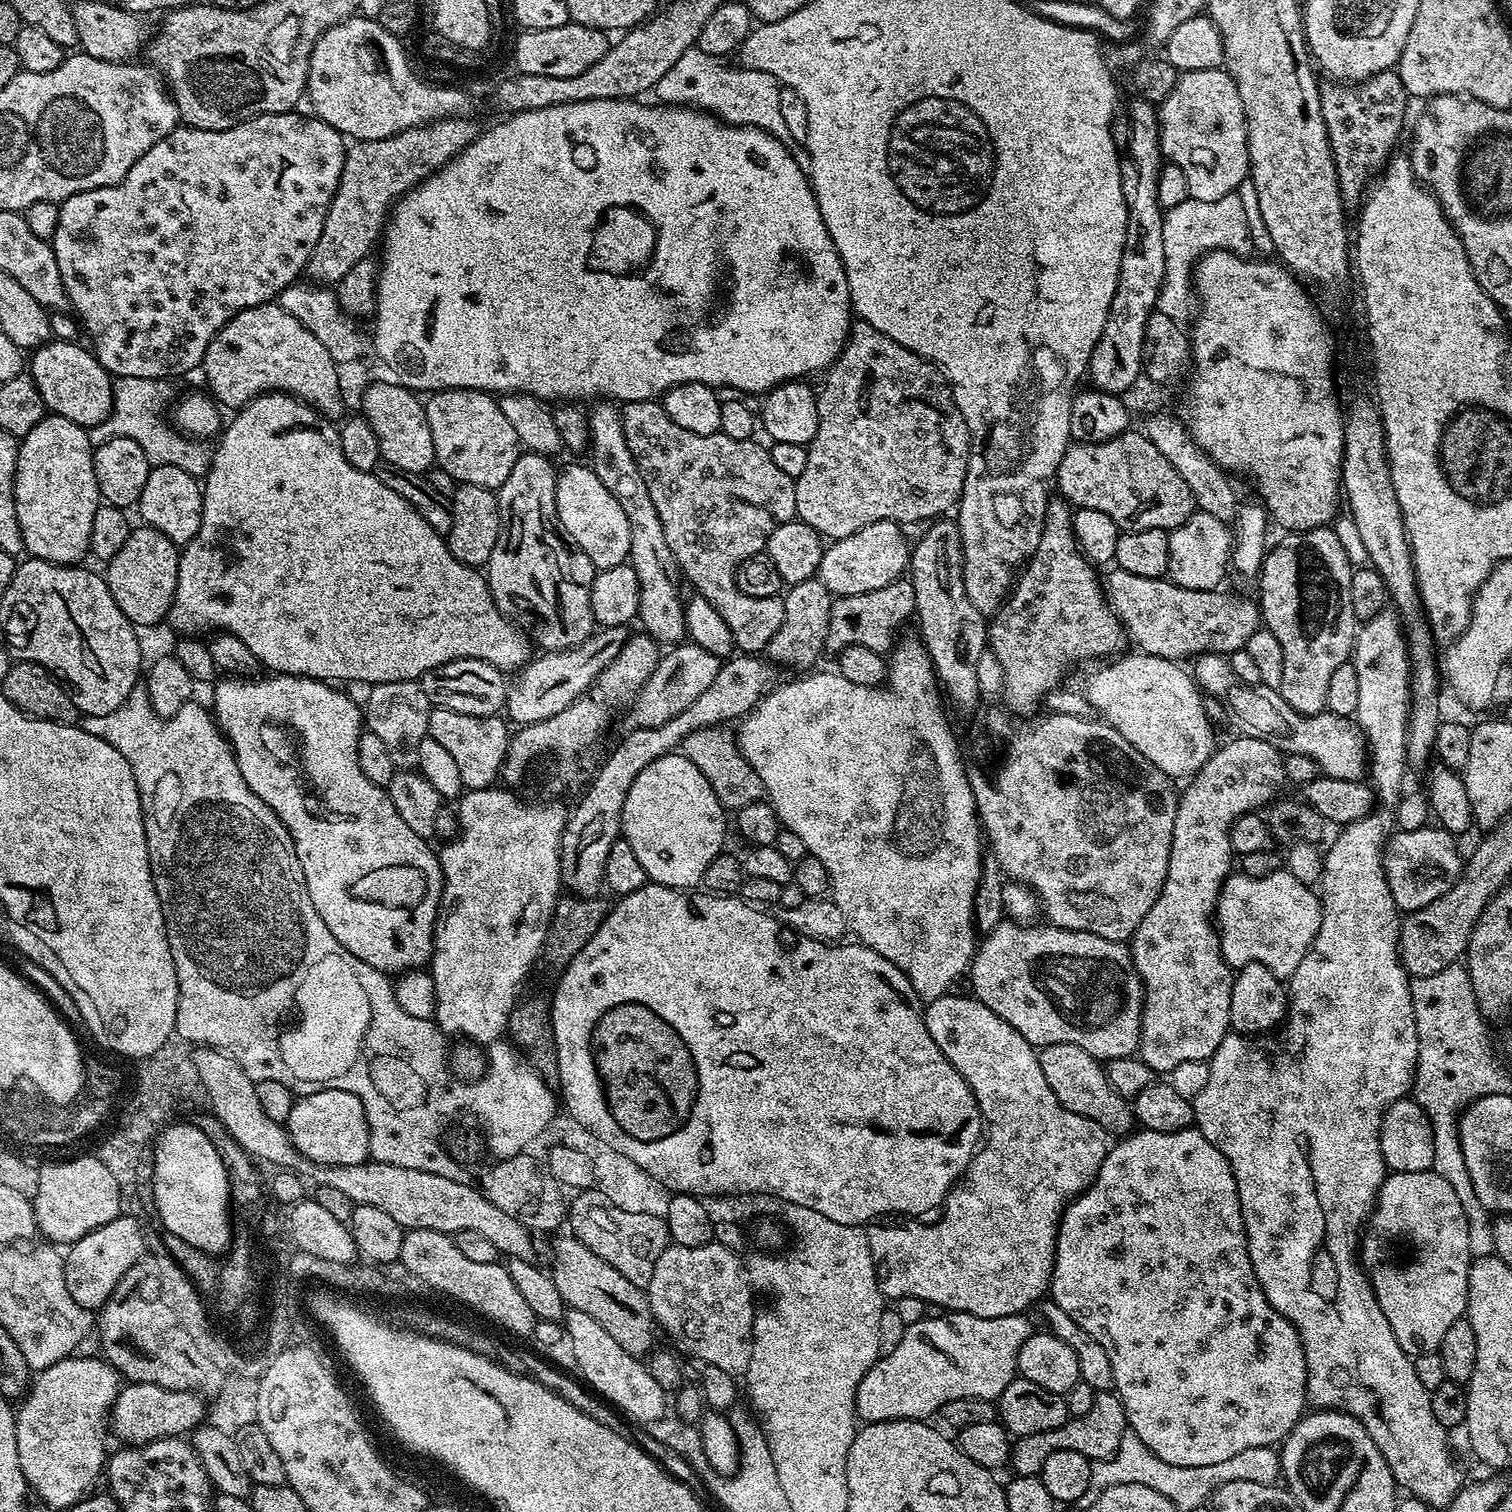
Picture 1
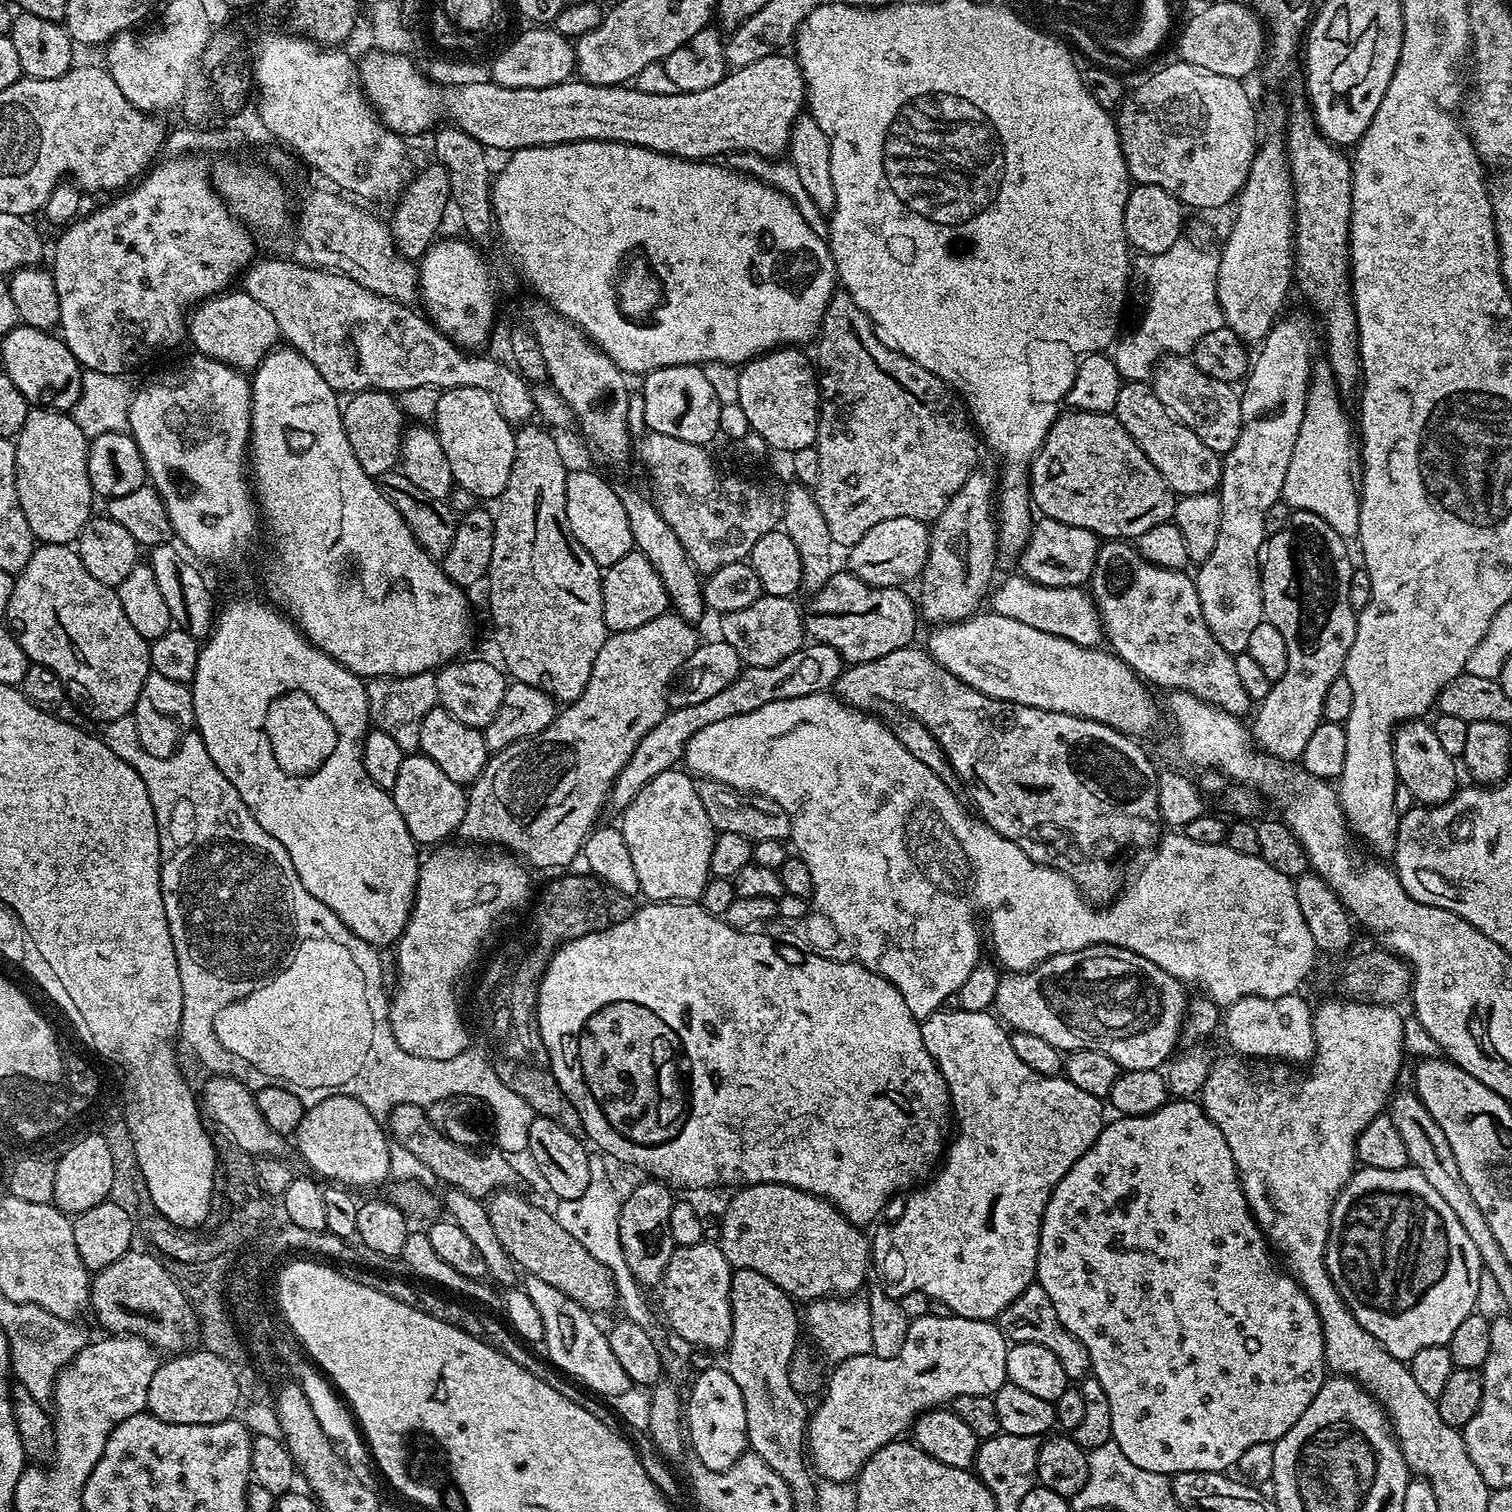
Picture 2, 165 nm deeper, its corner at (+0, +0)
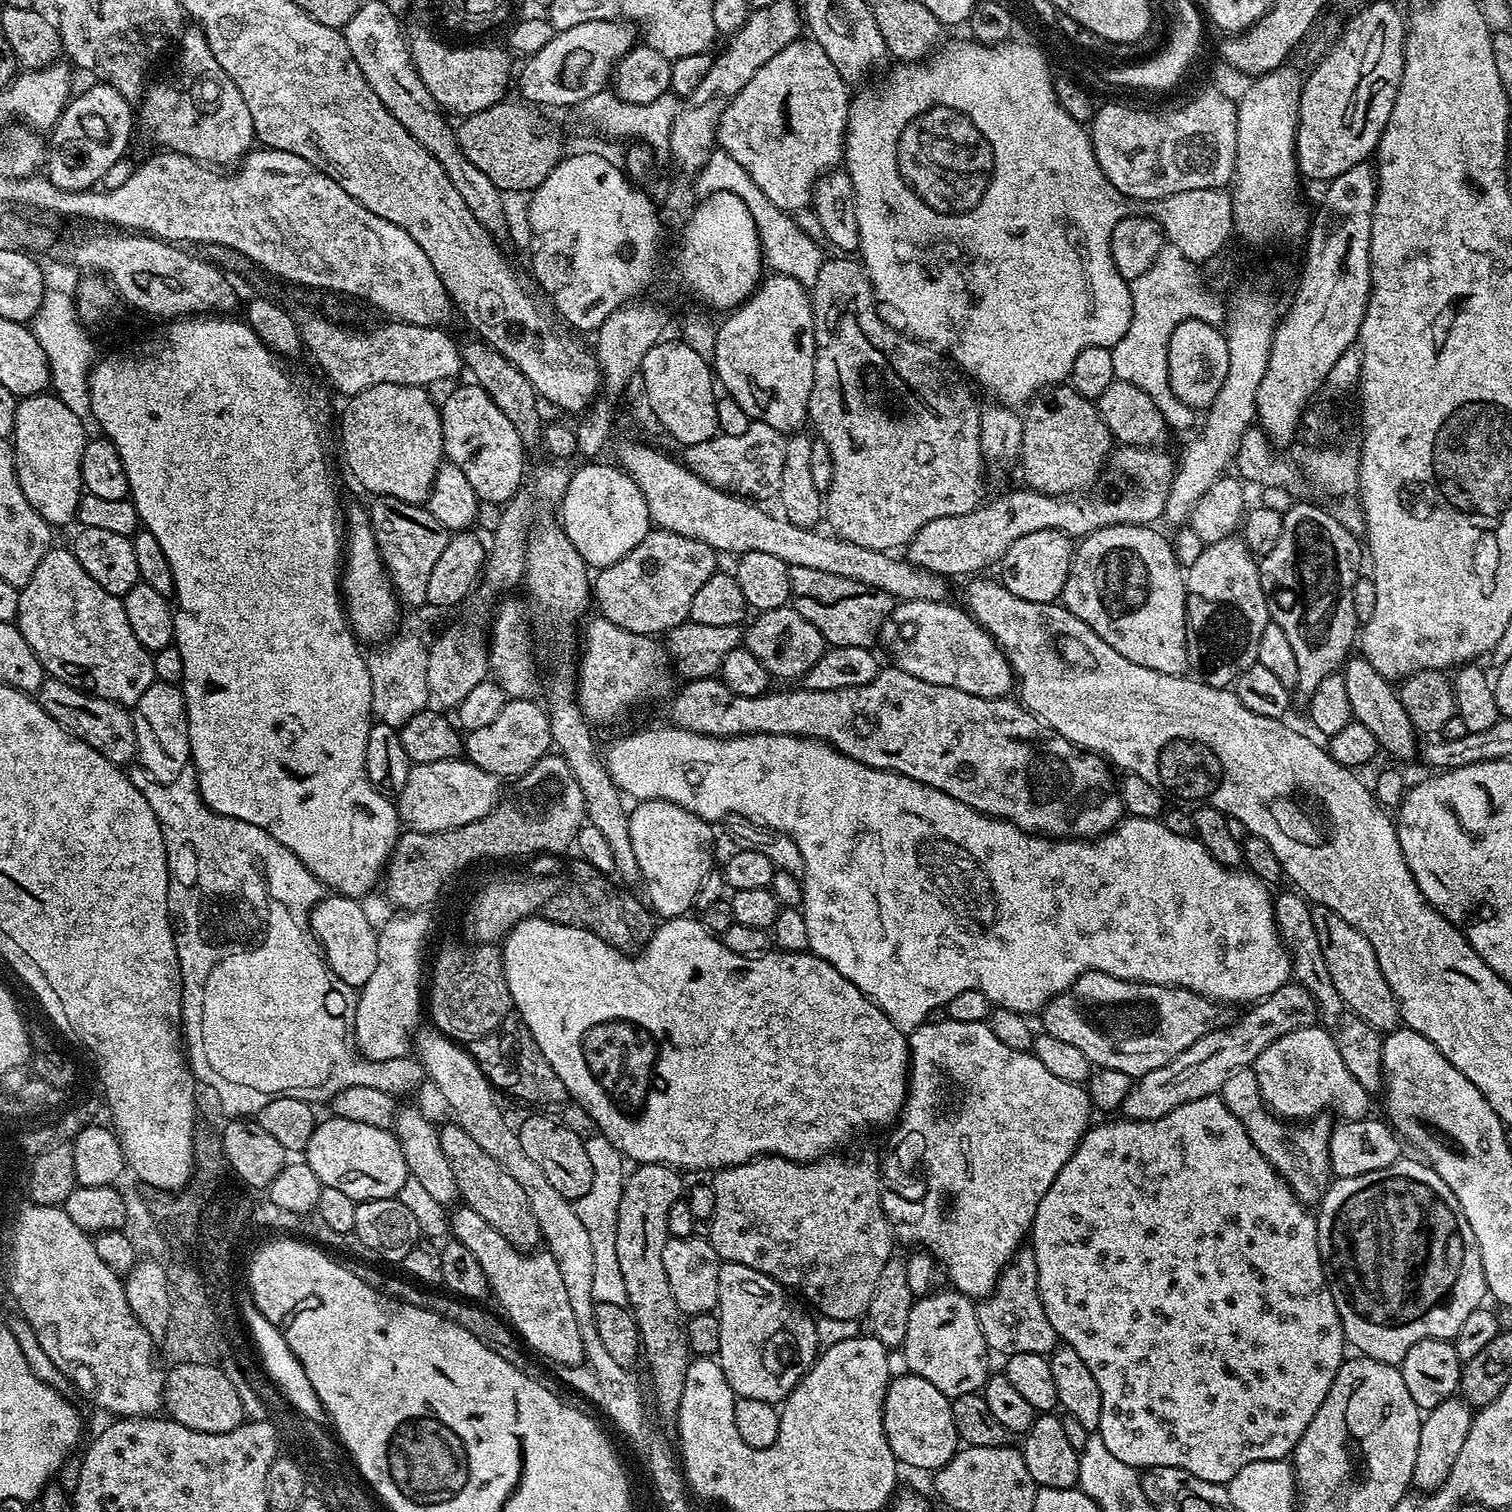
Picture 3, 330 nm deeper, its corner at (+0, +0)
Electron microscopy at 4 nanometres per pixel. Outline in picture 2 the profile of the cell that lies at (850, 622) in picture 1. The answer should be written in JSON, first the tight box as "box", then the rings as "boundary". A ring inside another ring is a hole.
{"box":[804,570,918,665],"boundary":[[[836,570],[806,604],[804,631],[815,643],[834,646],[849,665],[861,664],[894,654],[894,650],[909,647],[916,636],[918,608],[903,587],[879,588],[862,582],[850,571]]]}

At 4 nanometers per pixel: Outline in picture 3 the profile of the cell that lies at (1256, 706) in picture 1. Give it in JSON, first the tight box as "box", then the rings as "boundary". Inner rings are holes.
{"box":[1062,524,1190,676],"boundary":[[[1112,524],[1088,533],[1075,549],[1062,603],[1082,618],[1082,622],[1086,622],[1086,626],[1106,642],[1106,646],[1114,646],[1122,658],[1130,658],[1130,662],[1138,662],[1138,666],[1146,666],[1162,674],[1183,676],[1189,671],[1188,660],[1190,664],[1186,642],[1186,580],[1169,537],[1156,530],[1143,524]]]}

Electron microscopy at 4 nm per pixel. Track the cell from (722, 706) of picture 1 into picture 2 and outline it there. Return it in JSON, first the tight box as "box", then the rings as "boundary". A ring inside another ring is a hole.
{"box":[610,642,846,810],"boundary":[[[812,642],[790,654],[790,658],[782,658],[782,662],[769,668],[745,667],[740,677],[726,686],[726,690],[706,698],[706,702],[698,702],[698,706],[672,708],[662,718],[662,722],[658,722],[658,726],[654,726],[654,730],[650,730],[650,734],[638,742],[634,754],[630,754],[626,766],[622,766],[618,778],[612,784],[610,804],[617,810],[627,808],[638,790],[650,782],[650,778],[660,772],[673,771],[683,761],[686,746],[690,738],[698,734],[698,730],[706,730],[706,726],[734,718],[738,714],[750,714],[750,710],[758,710],[758,706],[766,706],[766,702],[782,702],[786,698],[802,698],[806,694],[827,692],[835,685],[845,667],[846,661],[840,657],[838,650],[834,650],[834,646]]]}

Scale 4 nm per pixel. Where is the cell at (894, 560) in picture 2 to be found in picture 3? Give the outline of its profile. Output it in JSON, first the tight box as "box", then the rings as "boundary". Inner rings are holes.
{"box":[906,446,1174,578],"boundary":[[[1120,446],[1115,449],[1107,457],[1106,467],[1103,469],[1102,477],[1104,476],[1105,492],[1101,496],[1096,496],[1091,500],[1088,494],[1073,494],[1070,496],[1048,496],[1044,492],[1036,492],[1033,488],[1027,486],[1020,486],[1017,492],[1008,492],[1005,496],[997,498],[993,504],[985,503],[983,506],[975,508],[972,512],[966,514],[958,514],[957,516],[947,516],[946,518],[934,518],[934,522],[926,522],[926,526],[922,526],[922,530],[918,530],[918,534],[914,534],[914,538],[908,541],[906,545],[906,558],[919,568],[930,570],[934,574],[943,576],[945,578],[953,578],[952,576],[964,576],[969,574],[980,574],[983,568],[988,568],[995,565],[1006,554],[1006,550],[1010,550],[1010,546],[1014,546],[1014,542],[1018,542],[1018,538],[1022,538],[1022,534],[1032,534],[1034,530],[1054,530],[1057,528],[1059,532],[1064,532],[1067,536],[1073,538],[1083,538],[1090,532],[1097,532],[1100,528],[1108,528],[1112,524],[1143,524],[1145,526],[1155,525],[1156,519],[1160,520],[1164,515],[1164,507],[1167,504],[1168,492],[1171,489],[1172,478],[1174,473],[1174,460],[1167,456],[1164,452],[1159,452],[1159,447],[1153,446],[1151,448],[1133,448],[1131,446]]]}

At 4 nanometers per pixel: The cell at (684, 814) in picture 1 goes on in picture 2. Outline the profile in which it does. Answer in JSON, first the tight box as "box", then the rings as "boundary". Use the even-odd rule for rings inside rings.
{"box":[622,770,718,902],"boundary":[[[673,770],[660,772],[623,809],[622,831],[626,846],[630,846],[630,858],[634,861],[634,871],[638,873],[640,892],[648,895],[652,902],[696,902],[710,879],[710,854],[714,854],[714,842],[718,835],[698,798],[697,781],[687,771]]]}

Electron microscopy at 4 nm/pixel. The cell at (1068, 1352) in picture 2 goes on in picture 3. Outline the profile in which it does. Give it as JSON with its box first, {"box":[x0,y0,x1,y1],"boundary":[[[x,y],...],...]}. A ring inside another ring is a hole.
{"box":[976,1247,1058,1358],"boundary":[[[1021,1247],[1016,1253],[1012,1263],[1000,1276],[995,1292],[976,1304],[976,1317],[982,1330],[982,1338],[986,1338],[993,1353],[1001,1352],[1001,1357],[1007,1358],[1014,1354],[1048,1356],[1058,1347],[1056,1331],[1054,1326],[1050,1326],[1050,1318],[1046,1318],[1046,1310],[1042,1306],[1038,1266],[1031,1247]]]}

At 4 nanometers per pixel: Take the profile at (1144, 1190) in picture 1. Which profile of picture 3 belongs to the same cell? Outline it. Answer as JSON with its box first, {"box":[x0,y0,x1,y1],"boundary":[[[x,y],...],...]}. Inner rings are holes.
{"box":[1030,1095,1346,1486],"boundary":[[[1219,1095],[1198,1098],[1198,1102],[1186,1102],[1174,1110],[1170,1110],[1162,1118],[1153,1120],[1119,1119],[1112,1120],[1109,1124],[1098,1125],[1099,1123],[1097,1123],[1095,1126],[1089,1127],[1080,1140],[1076,1153],[1068,1159],[1066,1166],[1062,1166],[1062,1170],[1058,1170],[1058,1178],[1054,1178],[1050,1190],[1046,1190],[1046,1198],[1042,1198],[1042,1202],[1038,1202],[1038,1216],[1032,1220],[1030,1247],[1036,1256],[1042,1306],[1046,1310],[1046,1318],[1050,1318],[1050,1326],[1054,1326],[1057,1337],[1067,1347],[1078,1350],[1078,1358],[1082,1358],[1082,1362],[1086,1362],[1090,1374],[1094,1374],[1094,1382],[1098,1382],[1098,1394],[1102,1394],[1102,1418],[1098,1434],[1115,1456],[1122,1458],[1122,1462],[1126,1462],[1137,1470],[1174,1466],[1175,1468],[1185,1468],[1190,1474],[1194,1474],[1194,1478],[1202,1478],[1206,1482],[1226,1486],[1234,1478],[1234,1474],[1238,1474],[1238,1470],[1242,1470],[1242,1466],[1250,1466],[1250,1462],[1283,1460],[1291,1457],[1306,1426],[1310,1426],[1314,1414],[1318,1414],[1318,1406],[1322,1406],[1322,1402],[1326,1402],[1326,1394],[1330,1394],[1330,1386],[1338,1374],[1340,1365],[1346,1359],[1344,1327],[1324,1277],[1324,1263],[1320,1261],[1320,1247],[1316,1241],[1316,1217],[1305,1205],[1301,1204],[1296,1193],[1272,1167],[1272,1163],[1260,1153],[1258,1146],[1254,1146],[1254,1142],[1250,1142],[1250,1134],[1246,1134],[1246,1126],[1242,1126],[1242,1122],[1238,1122],[1238,1118],[1234,1118],[1234,1114],[1225,1106]]]}

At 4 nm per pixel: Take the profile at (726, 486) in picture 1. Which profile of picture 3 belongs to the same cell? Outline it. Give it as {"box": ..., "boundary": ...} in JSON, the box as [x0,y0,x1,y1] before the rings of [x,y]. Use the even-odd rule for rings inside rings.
{"box":[742,606,826,681],"boundary":[[[790,606],[761,612],[755,618],[752,625],[747,625],[742,644],[758,658],[758,662],[762,662],[762,666],[766,666],[769,677],[799,681],[826,651],[826,641],[820,631]]]}

